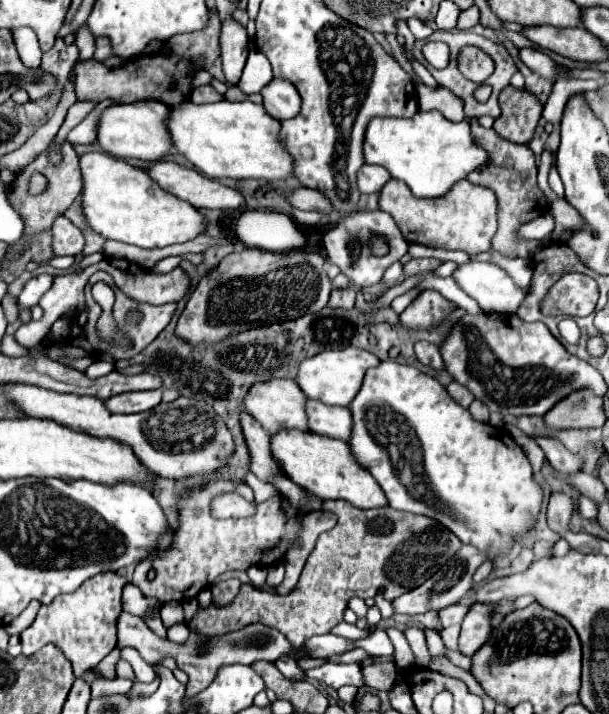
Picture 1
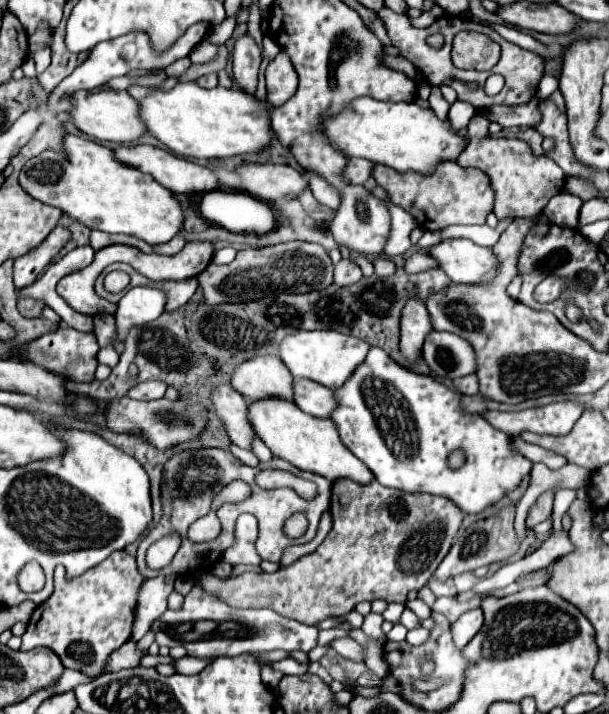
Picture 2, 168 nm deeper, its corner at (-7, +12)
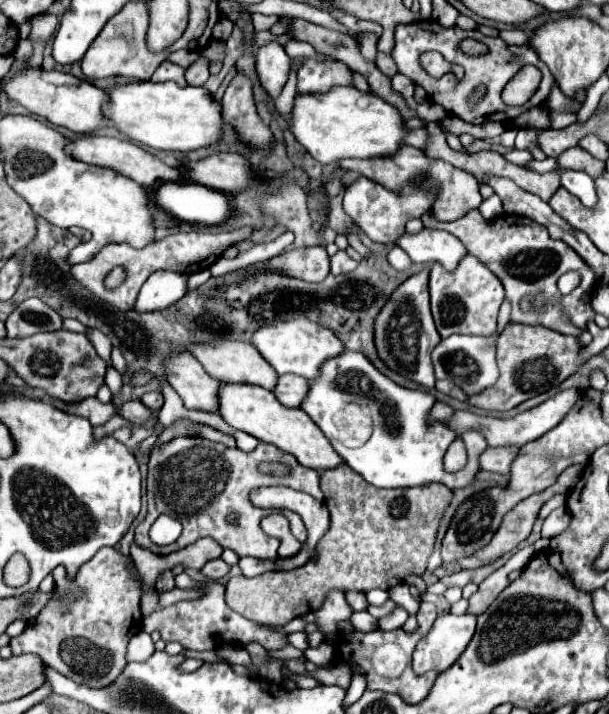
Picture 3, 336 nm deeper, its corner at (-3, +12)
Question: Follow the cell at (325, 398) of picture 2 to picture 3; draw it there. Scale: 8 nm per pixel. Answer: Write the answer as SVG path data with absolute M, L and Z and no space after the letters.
M295 374L279 376L277 384L273 388L273 394L279 398L279 402L283 406L299 408L299 404L307 396L307 380L303 380L303 376L295 376Z

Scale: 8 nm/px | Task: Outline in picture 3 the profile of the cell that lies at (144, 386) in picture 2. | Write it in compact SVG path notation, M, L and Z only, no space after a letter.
M147 392L147 394L143 394L141 402L151 410L159 410L163 406L163 396L161 396L161 392Z

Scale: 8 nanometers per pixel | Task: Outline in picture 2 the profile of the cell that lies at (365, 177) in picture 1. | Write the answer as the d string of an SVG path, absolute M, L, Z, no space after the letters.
M351 158L349 166L345 168L343 176L349 184L365 184L365 180L371 176L375 164L371 164L371 160L363 160L363 158Z

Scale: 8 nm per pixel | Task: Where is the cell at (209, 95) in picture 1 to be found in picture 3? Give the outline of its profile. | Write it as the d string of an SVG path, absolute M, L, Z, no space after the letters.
M199 54L197 60L189 68L185 68L185 80L189 82L189 86L203 86L207 78L209 78L209 60L203 54Z

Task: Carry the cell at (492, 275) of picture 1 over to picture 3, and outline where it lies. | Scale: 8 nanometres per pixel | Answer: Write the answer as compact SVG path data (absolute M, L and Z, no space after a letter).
M421 228L415 234L409 234L407 230L395 240L399 248L403 248L413 262L431 264L441 262L443 268L453 270L459 260L467 254L459 238L451 236L445 230L433 230L433 228Z

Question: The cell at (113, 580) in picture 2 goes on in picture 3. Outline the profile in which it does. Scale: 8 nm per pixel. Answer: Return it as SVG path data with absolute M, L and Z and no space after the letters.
M101 548L73 578L67 576L65 566L55 568L53 578L59 592L81 592L85 596L71 604L69 614L59 612L57 600L47 604L35 620L27 622L21 636L11 638L11 652L17 656L35 654L45 666L55 668L63 676L87 688L105 688L107 684L113 684L119 672L127 666L125 652L131 636L141 630L141 590L127 572L129 564L131 556L125 556L115 548Z

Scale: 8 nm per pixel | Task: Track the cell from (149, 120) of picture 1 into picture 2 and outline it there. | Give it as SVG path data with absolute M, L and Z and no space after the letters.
M101 86L91 92L77 92L73 96L73 102L75 102L75 108L71 110L71 120L87 136L93 136L103 142L135 144L143 134L147 134L147 128L139 118L139 102L127 92Z

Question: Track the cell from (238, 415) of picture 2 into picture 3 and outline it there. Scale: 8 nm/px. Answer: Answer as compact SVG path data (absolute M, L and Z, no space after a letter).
M187 350L167 356L165 376L187 408L217 412L219 382L211 378Z

